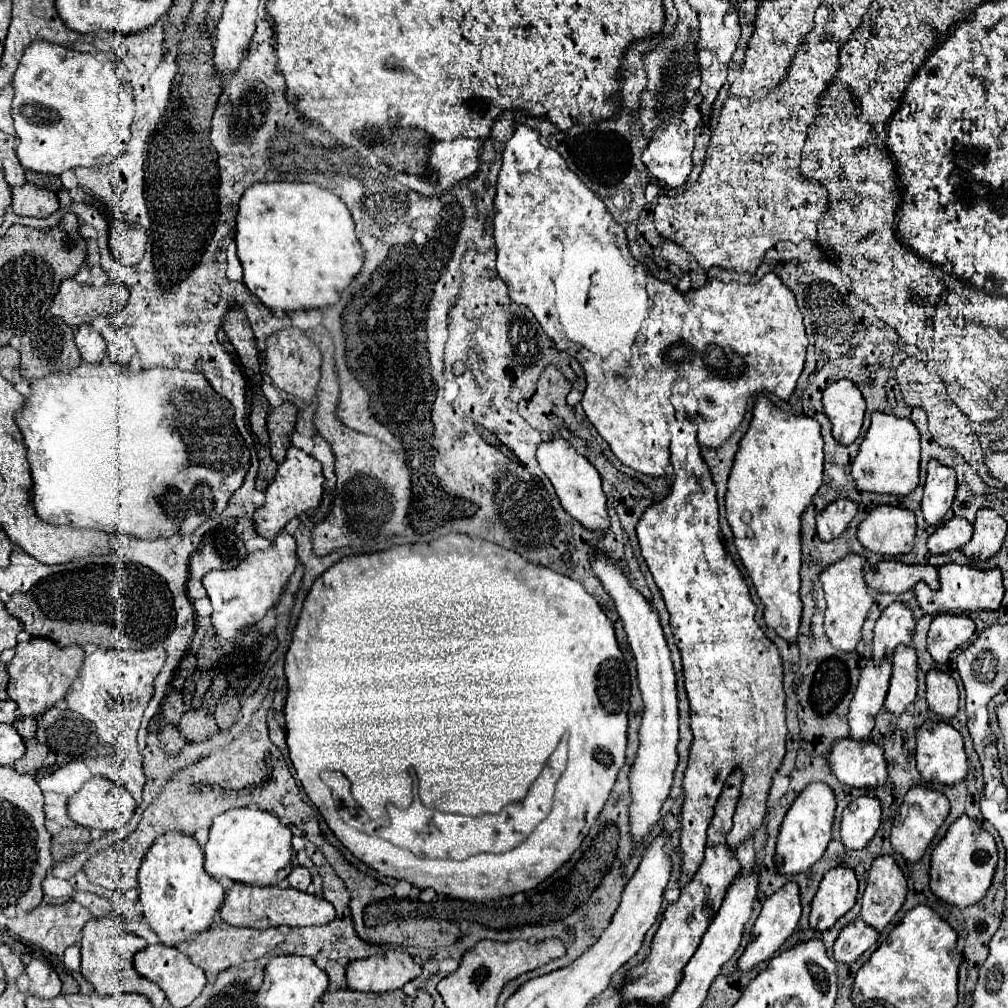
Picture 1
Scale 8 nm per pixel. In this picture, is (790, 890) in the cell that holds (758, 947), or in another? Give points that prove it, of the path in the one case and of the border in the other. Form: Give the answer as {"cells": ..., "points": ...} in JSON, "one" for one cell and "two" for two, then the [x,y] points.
{"cells":"one","points":[[764,941],[767,926]]}

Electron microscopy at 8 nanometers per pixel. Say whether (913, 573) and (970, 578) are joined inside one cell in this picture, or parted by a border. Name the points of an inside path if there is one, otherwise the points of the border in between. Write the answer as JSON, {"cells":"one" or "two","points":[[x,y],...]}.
{"cells":"two","points":[[913,589],[916,586],[916,583],[919,583],[920,581],[925,581],[933,590],[938,590],[939,575],[937,569]]}

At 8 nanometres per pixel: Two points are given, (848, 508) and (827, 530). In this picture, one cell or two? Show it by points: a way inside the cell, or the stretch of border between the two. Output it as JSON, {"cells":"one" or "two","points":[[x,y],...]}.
{"cells":"one","points":[[850,513],[827,518],[823,523]]}

